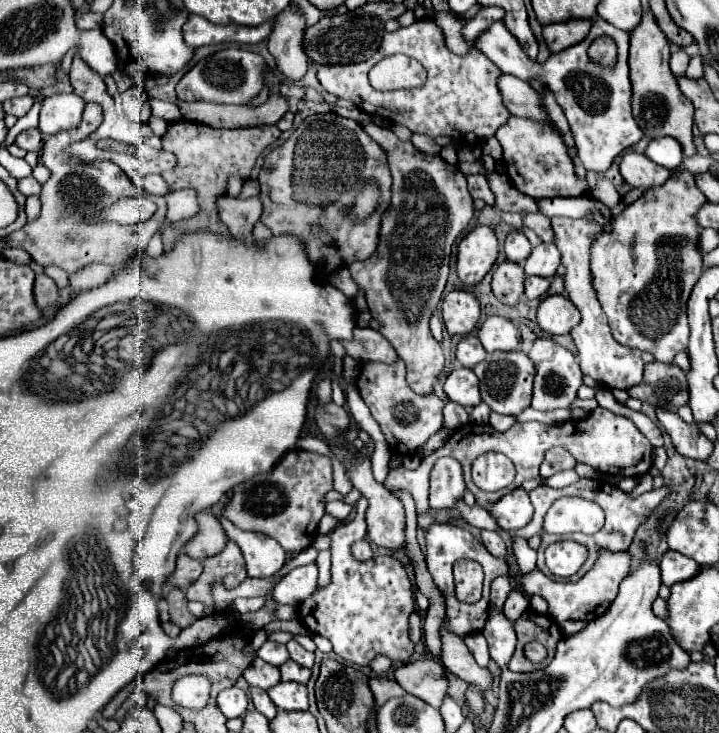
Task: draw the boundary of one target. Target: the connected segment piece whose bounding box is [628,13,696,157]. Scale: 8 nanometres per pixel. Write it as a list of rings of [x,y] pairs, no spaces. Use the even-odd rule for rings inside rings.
[[[644,13],[640,25],[630,33],[630,83],[632,83],[632,115],[638,123],[638,127],[648,135],[650,139],[656,137],[674,137],[682,143],[684,155],[692,157],[696,155],[696,147],[692,141],[692,117],[694,107],[692,103],[682,95],[678,89],[678,83],[668,67],[670,49],[668,39],[654,21],[652,13]]]

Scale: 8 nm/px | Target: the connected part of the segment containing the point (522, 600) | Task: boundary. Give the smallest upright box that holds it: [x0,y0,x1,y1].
[504,589,530,621]

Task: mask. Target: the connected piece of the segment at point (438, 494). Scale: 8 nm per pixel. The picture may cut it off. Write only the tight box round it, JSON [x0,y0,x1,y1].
[430,457,466,509]

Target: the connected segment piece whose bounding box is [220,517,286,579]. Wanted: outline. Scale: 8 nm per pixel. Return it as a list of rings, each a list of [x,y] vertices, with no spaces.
[[[220,517],[220,523],[226,529],[226,535],[232,541],[236,541],[238,547],[242,549],[248,577],[264,579],[264,577],[274,575],[278,569],[282,569],[286,561],[286,551],[282,549],[282,545],[278,545],[278,541],[262,533],[242,531],[236,525],[232,525],[226,517]]]

